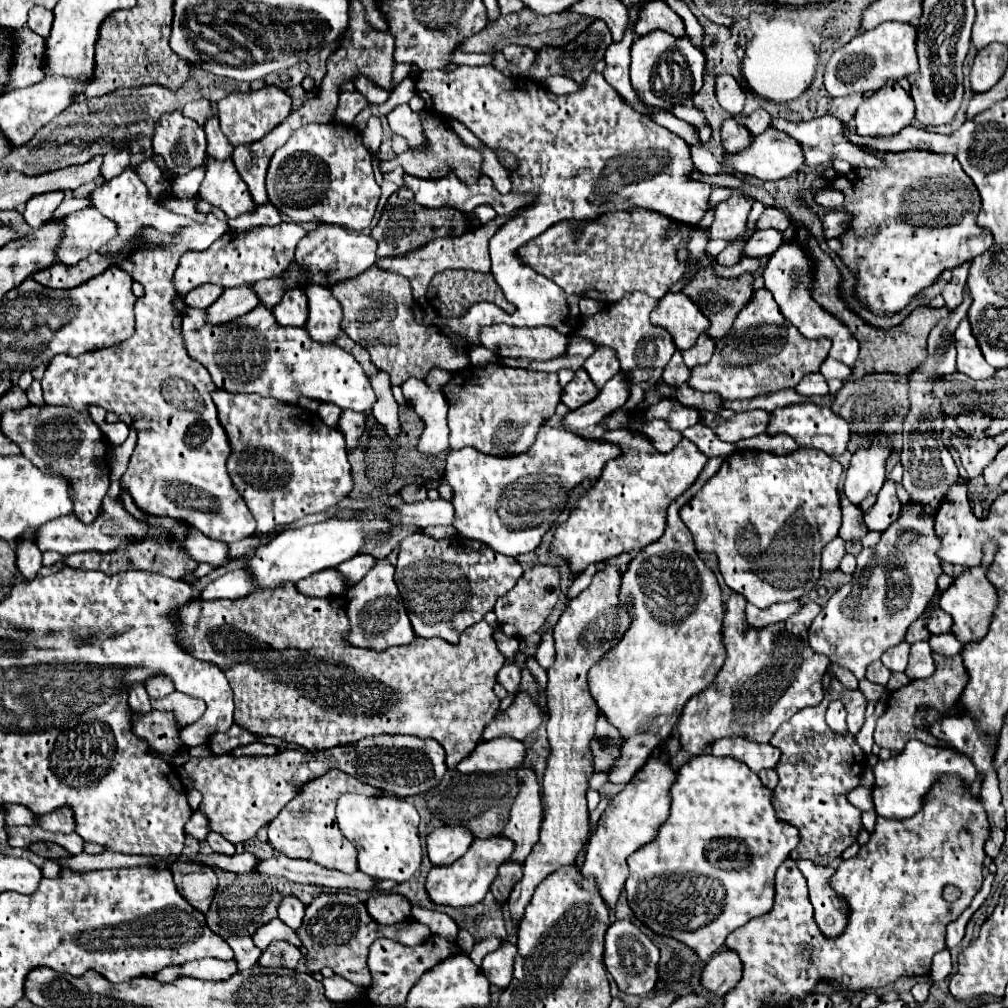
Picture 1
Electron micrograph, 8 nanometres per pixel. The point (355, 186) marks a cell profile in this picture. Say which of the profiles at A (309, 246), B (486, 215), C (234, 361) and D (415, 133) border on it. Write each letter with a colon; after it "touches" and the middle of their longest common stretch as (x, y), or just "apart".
A: touches (342, 227)
B: apart
C: apart
D: apart

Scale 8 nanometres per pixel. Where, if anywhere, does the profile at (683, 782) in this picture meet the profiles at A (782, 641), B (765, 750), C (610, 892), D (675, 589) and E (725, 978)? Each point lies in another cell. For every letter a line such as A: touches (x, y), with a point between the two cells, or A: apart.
A: touches (699, 754)
B: touches (734, 759)
C: touches (656, 832)
D: apart
E: touches (715, 953)

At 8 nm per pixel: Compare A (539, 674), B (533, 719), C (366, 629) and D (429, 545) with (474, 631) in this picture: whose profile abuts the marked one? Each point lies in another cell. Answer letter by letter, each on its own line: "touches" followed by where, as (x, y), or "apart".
A: apart
B: touches (487, 723)
C: touches (362, 646)
D: touches (446, 640)

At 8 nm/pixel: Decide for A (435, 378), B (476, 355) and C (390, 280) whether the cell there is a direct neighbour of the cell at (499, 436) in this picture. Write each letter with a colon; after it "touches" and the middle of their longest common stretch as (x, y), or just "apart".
A: touches (446, 382)
B: touches (483, 365)
C: touches (461, 369)

